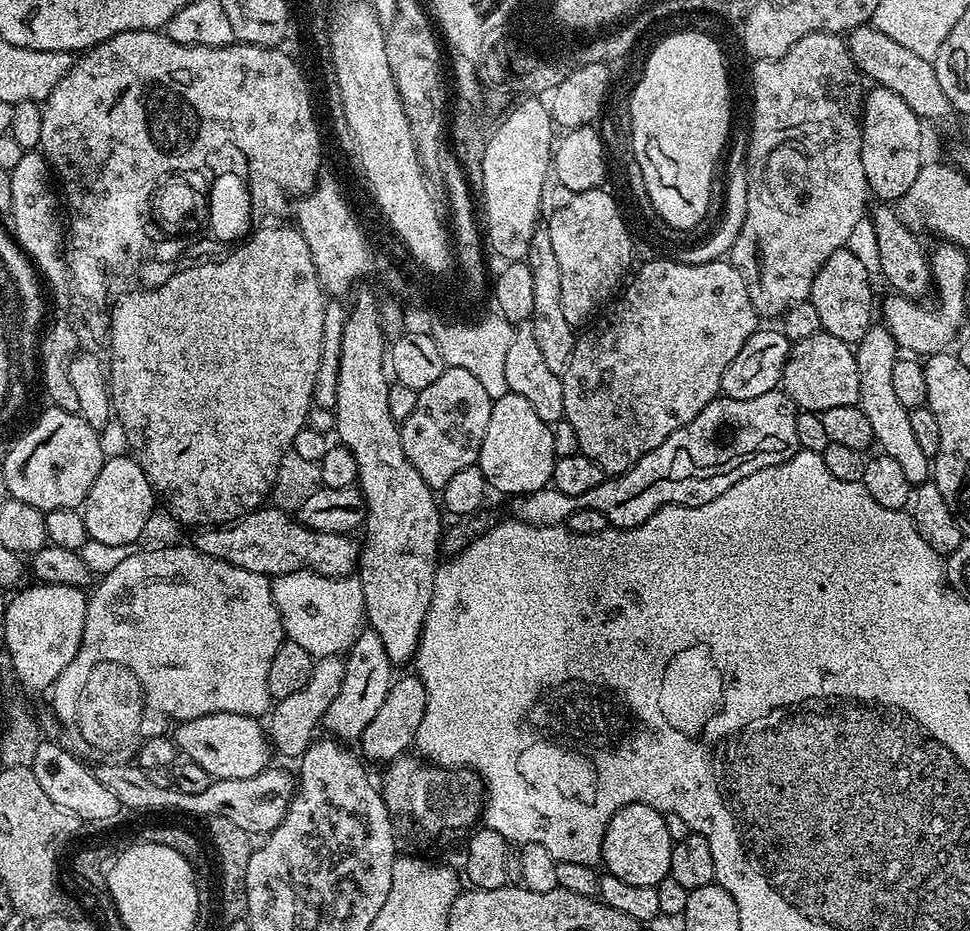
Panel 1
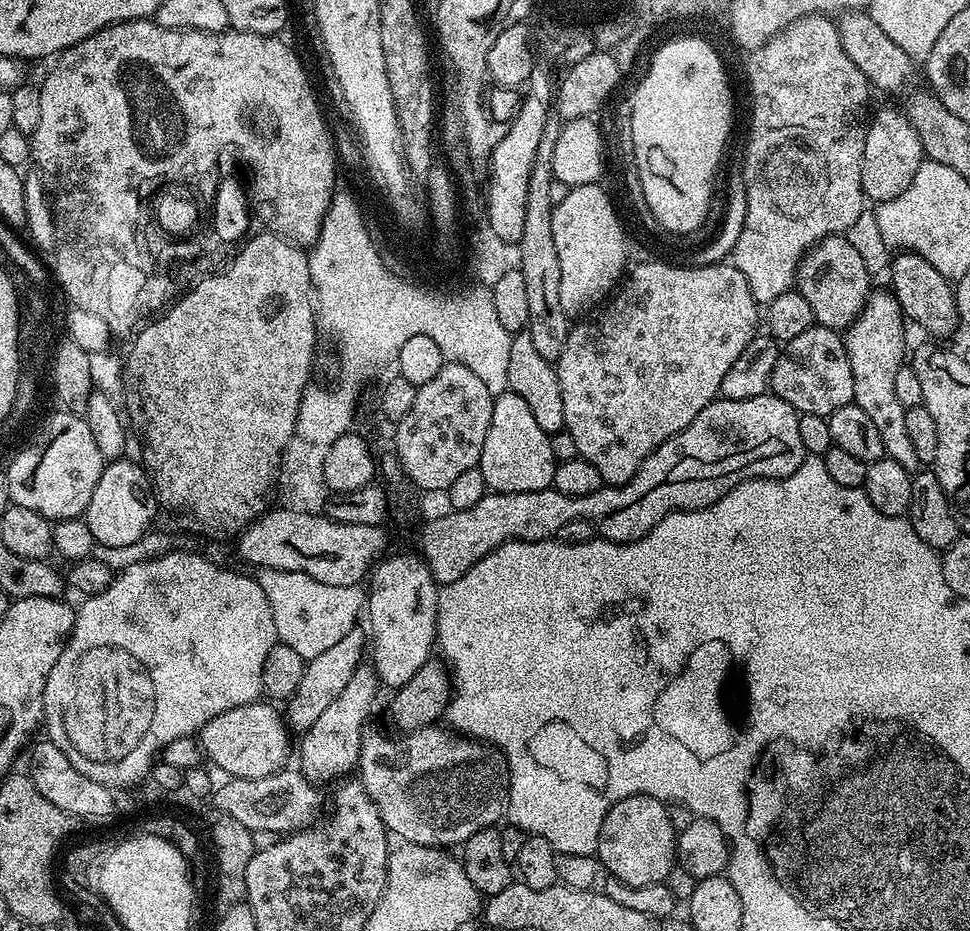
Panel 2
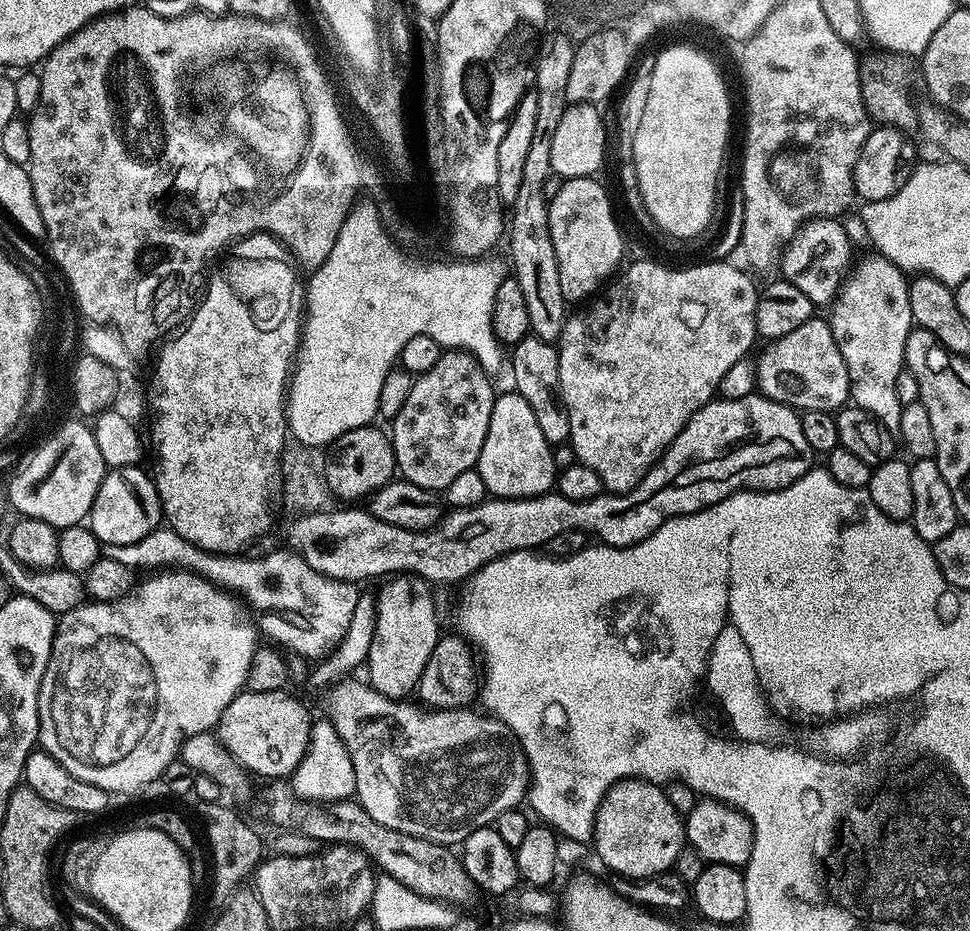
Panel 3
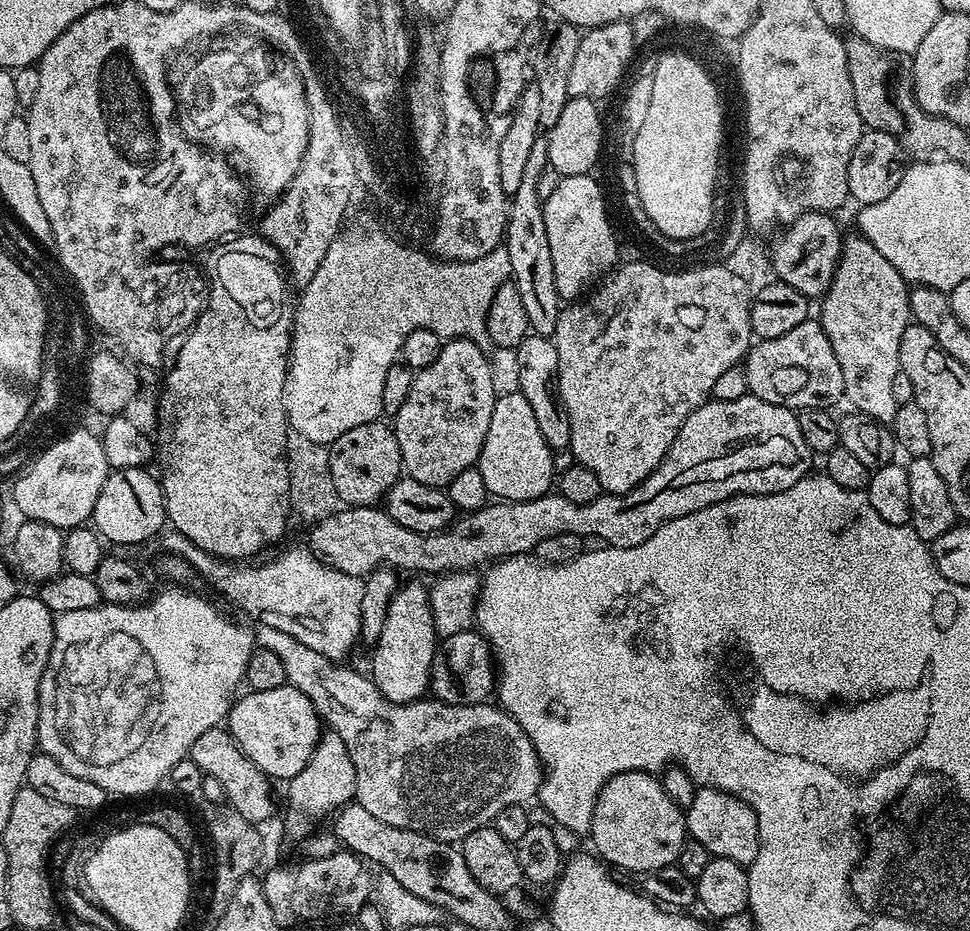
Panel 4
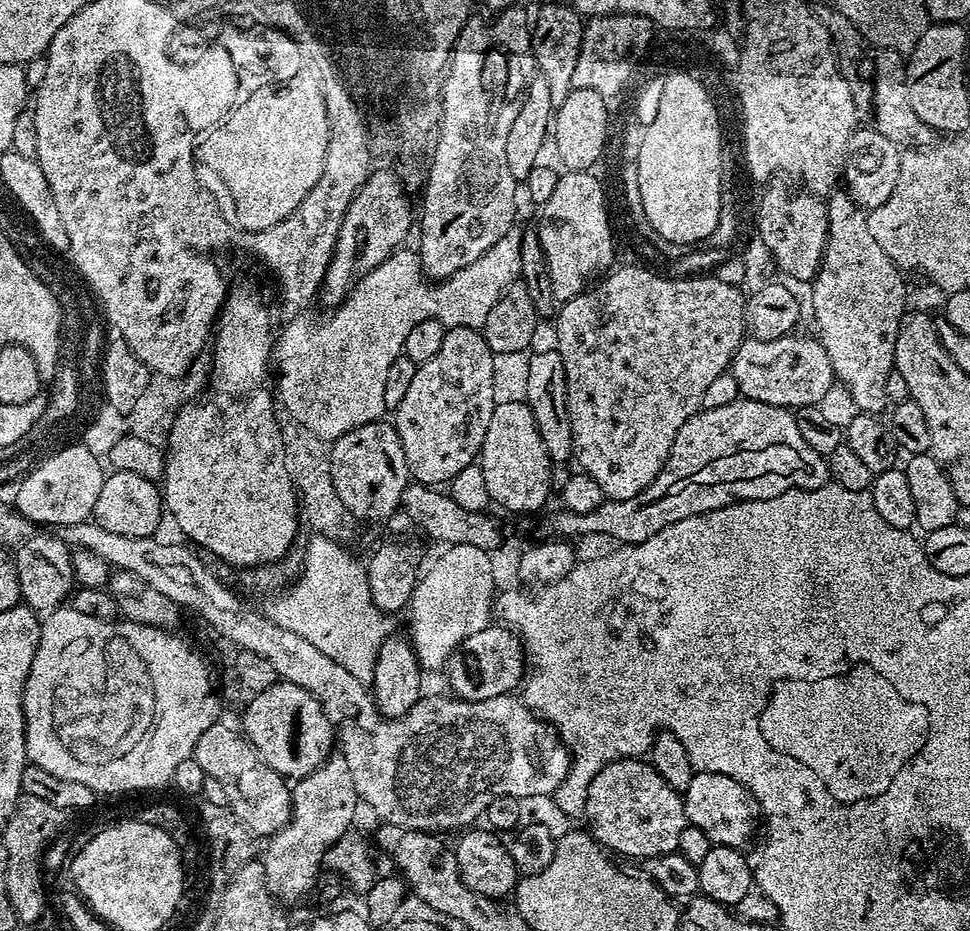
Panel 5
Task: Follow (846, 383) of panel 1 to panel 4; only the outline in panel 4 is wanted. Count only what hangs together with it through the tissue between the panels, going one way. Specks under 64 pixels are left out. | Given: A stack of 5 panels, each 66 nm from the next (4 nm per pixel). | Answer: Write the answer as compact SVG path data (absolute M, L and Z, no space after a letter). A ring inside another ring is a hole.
M816 318L803 320L782 338L756 340L742 367L748 373L749 393L774 406L793 410L828 408L844 395L842 366L838 366L834 346L830 346L830 338L826 338L826 330Z

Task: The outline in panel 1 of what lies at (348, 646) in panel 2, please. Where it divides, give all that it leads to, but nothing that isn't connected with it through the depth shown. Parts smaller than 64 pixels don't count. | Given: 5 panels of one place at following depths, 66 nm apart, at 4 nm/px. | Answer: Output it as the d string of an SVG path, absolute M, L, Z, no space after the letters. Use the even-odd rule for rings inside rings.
M339 655L321 656L313 663L310 678L306 681L306 686L302 686L302 690L271 705L266 716L266 731L271 747L279 755L281 752L284 756L299 758L312 745L312 741L317 739L326 710L330 710L330 702L334 702L334 698L338 698L338 690L342 690L342 674L346 674L346 666Z

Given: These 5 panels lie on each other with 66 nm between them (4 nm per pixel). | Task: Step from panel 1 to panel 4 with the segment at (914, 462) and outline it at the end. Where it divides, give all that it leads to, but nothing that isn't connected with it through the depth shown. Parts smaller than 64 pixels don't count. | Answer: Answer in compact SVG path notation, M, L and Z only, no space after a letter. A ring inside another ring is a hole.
M853 234L852 237L845 239L840 245L840 261L836 267L834 278L830 282L827 292L824 293L819 301L820 313L818 319L822 327L826 330L826 338L830 338L830 346L834 346L834 355L838 358L838 366L842 366L842 382L844 383L845 401L849 400L851 407L857 412L866 414L870 418L874 418L878 422L891 425L897 404L894 402L894 374L900 372L900 347L902 346L902 334L906 330L906 326L910 322L910 309L908 306L909 285L906 283L904 276L898 274L898 270L894 270L894 266L890 266L890 262L886 262L886 258L882 258L882 254L878 254L878 250L874 250L874 246L870 246L870 242L865 240L859 234Z

